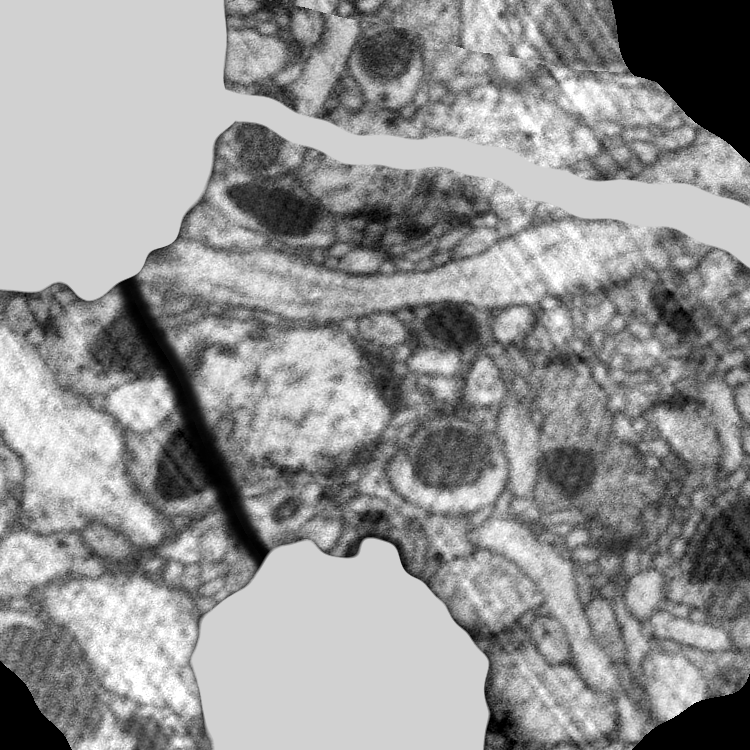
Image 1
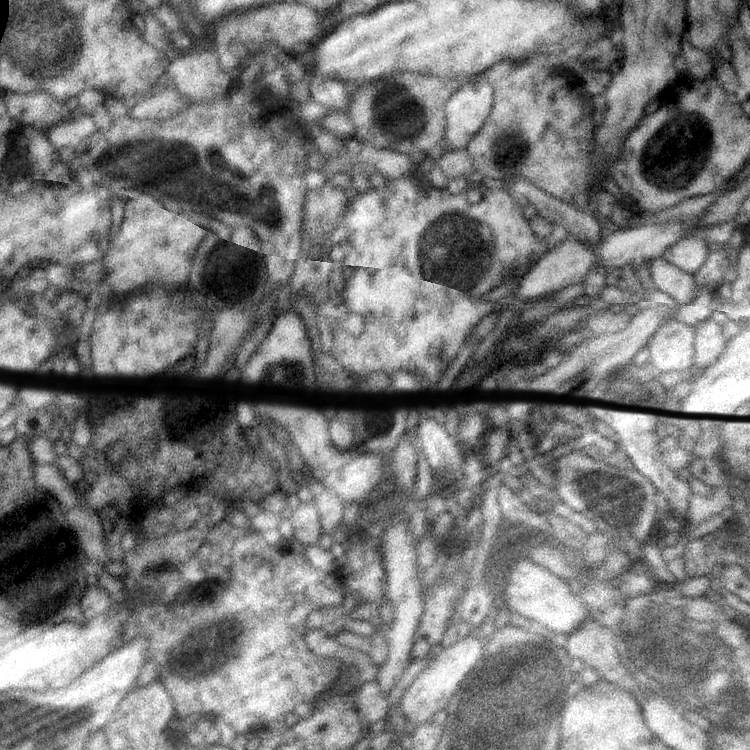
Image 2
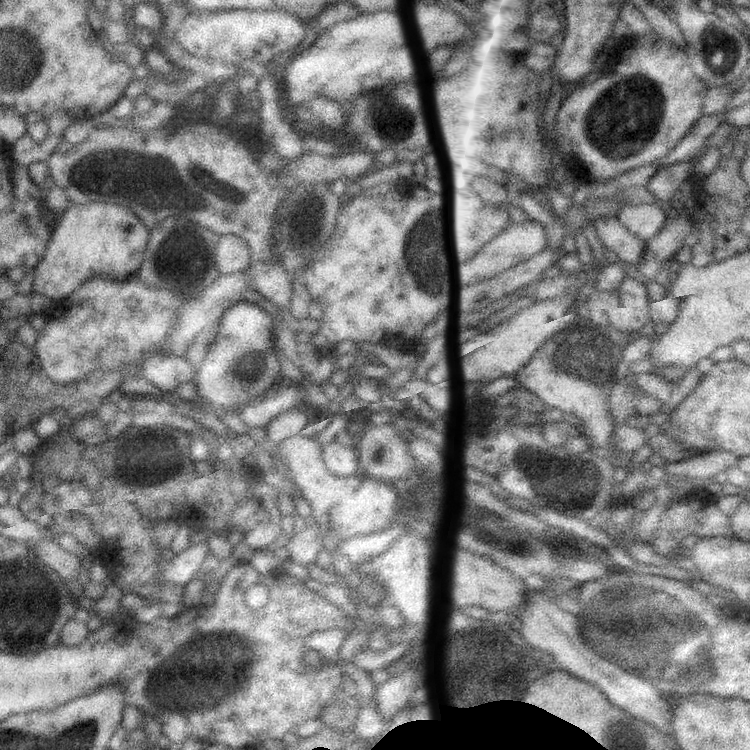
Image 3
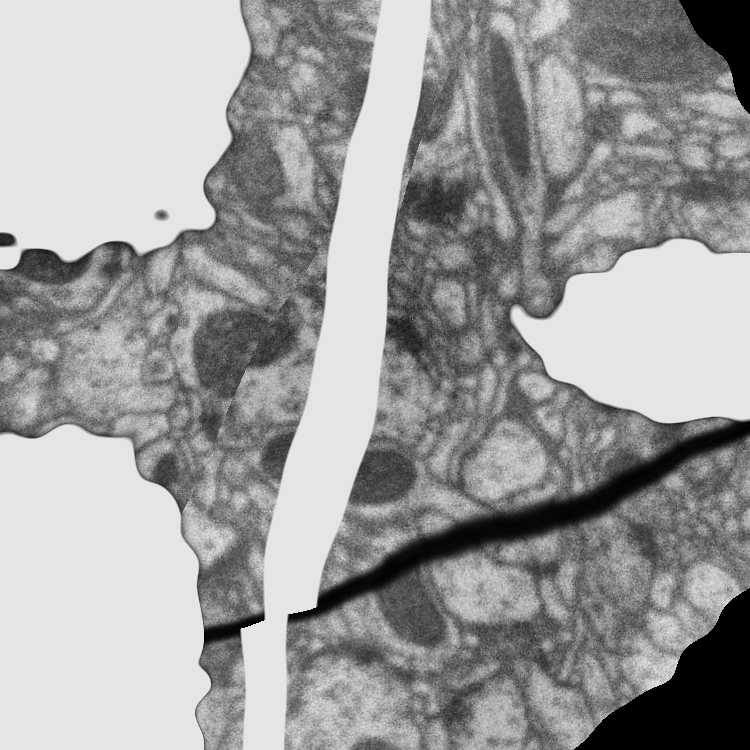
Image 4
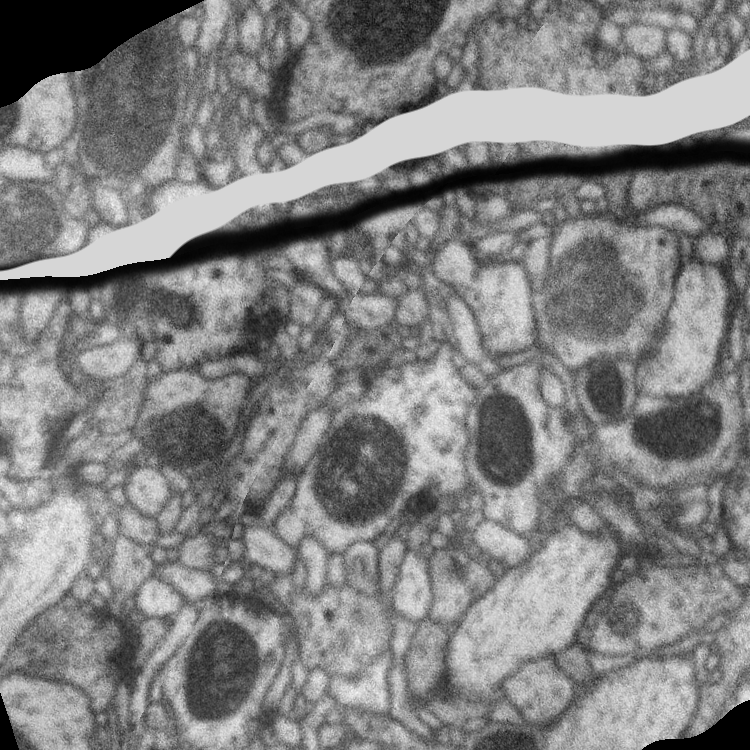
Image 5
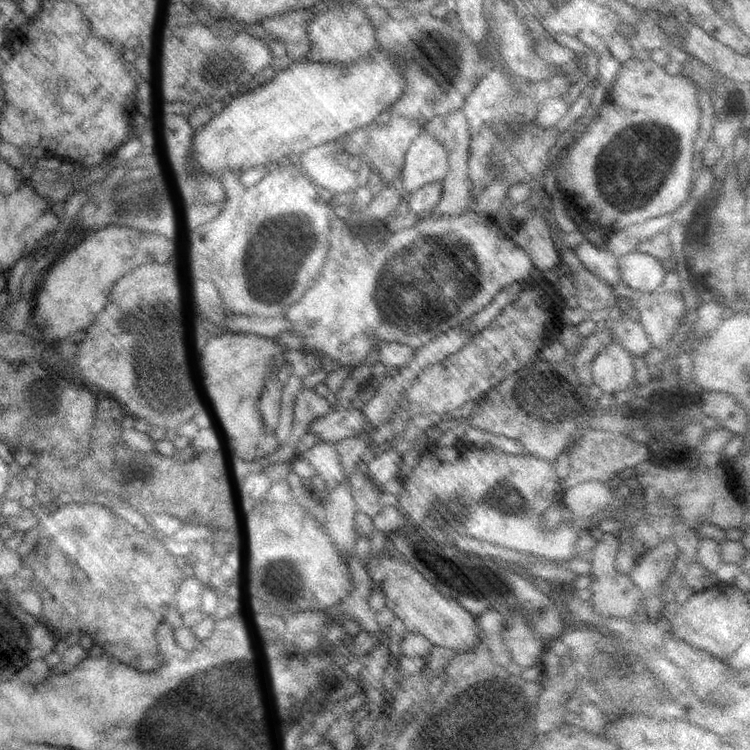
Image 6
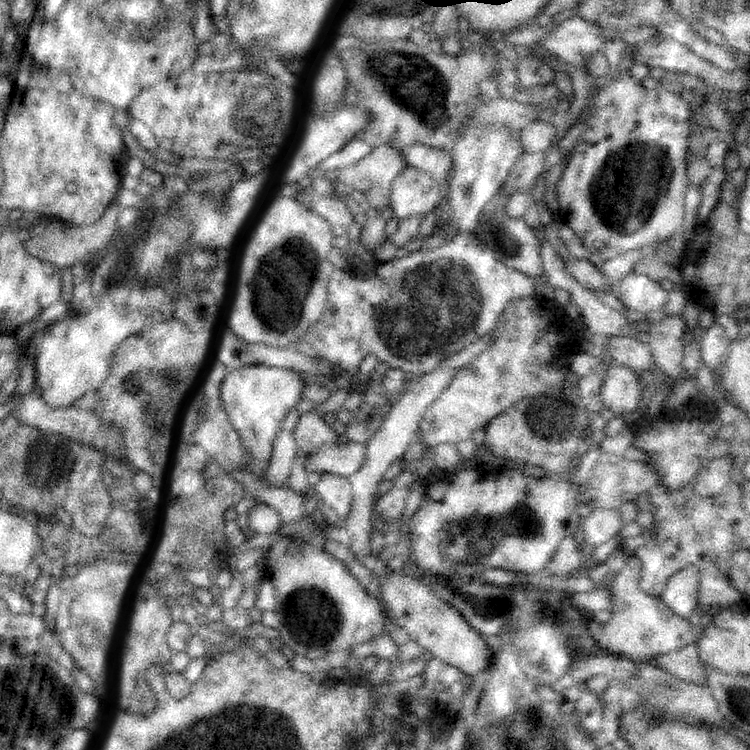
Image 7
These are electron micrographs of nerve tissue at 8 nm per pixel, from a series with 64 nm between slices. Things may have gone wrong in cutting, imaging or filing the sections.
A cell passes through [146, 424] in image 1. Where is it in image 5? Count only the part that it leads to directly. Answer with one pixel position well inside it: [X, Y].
[412, 597]

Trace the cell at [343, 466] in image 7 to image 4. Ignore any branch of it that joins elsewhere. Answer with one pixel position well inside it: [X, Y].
[448, 298]

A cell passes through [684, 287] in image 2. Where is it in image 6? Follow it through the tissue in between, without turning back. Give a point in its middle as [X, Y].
[599, 260]

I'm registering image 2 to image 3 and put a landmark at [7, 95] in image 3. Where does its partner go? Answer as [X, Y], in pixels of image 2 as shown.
[40, 76]

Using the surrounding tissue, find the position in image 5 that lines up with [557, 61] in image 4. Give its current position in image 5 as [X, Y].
[139, 196]

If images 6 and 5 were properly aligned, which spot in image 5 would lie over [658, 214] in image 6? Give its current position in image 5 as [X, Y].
[169, 656]

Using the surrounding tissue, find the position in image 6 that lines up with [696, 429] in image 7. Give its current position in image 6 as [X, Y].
[681, 411]

